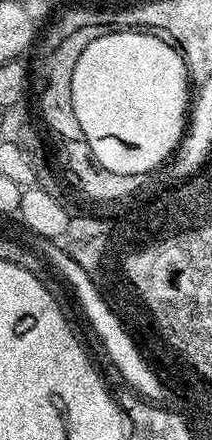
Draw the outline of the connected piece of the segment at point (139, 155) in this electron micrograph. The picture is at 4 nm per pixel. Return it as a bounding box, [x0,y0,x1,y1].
[71,30,191,175]

